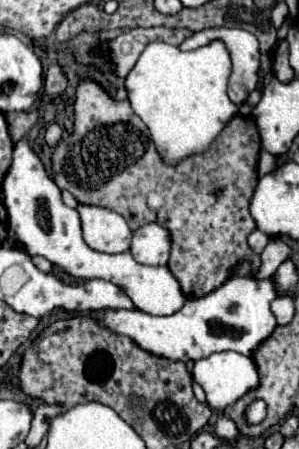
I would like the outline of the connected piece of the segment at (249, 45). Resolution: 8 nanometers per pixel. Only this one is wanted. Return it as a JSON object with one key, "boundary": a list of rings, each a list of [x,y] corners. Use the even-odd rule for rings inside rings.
{"boundary":[[[207,27],[207,29],[201,29],[201,31],[195,31],[189,39],[185,39],[179,49],[181,51],[189,51],[189,49],[197,49],[201,45],[207,45],[209,41],[215,41],[215,39],[221,39],[225,41],[227,49],[229,49],[229,55],[231,55],[231,61],[233,61],[233,73],[231,73],[231,79],[229,79],[229,99],[237,105],[245,103],[249,93],[257,87],[259,83],[259,41],[257,37],[253,37],[249,31],[245,29],[237,29],[237,27]]]}

